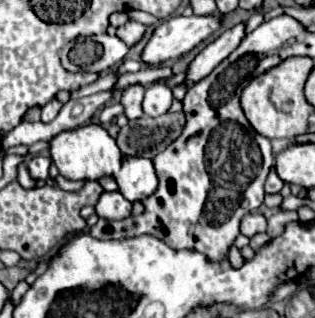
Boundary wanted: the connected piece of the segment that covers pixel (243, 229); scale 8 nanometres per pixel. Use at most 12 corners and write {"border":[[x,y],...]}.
{"border":[[248,212],[240,222],[240,234],[250,238],[266,232],[266,218]]}

